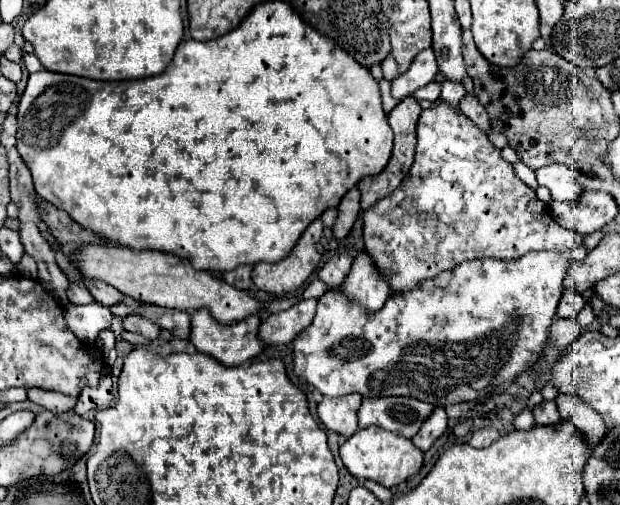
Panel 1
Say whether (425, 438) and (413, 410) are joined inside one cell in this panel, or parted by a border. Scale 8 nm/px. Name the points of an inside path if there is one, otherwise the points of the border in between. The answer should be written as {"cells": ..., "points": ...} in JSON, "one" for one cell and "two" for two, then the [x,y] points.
{"cells":"two","points":[[412,440],[412,437],[417,435],[421,429],[422,423],[426,422],[426,419],[428,419],[435,408]]}

